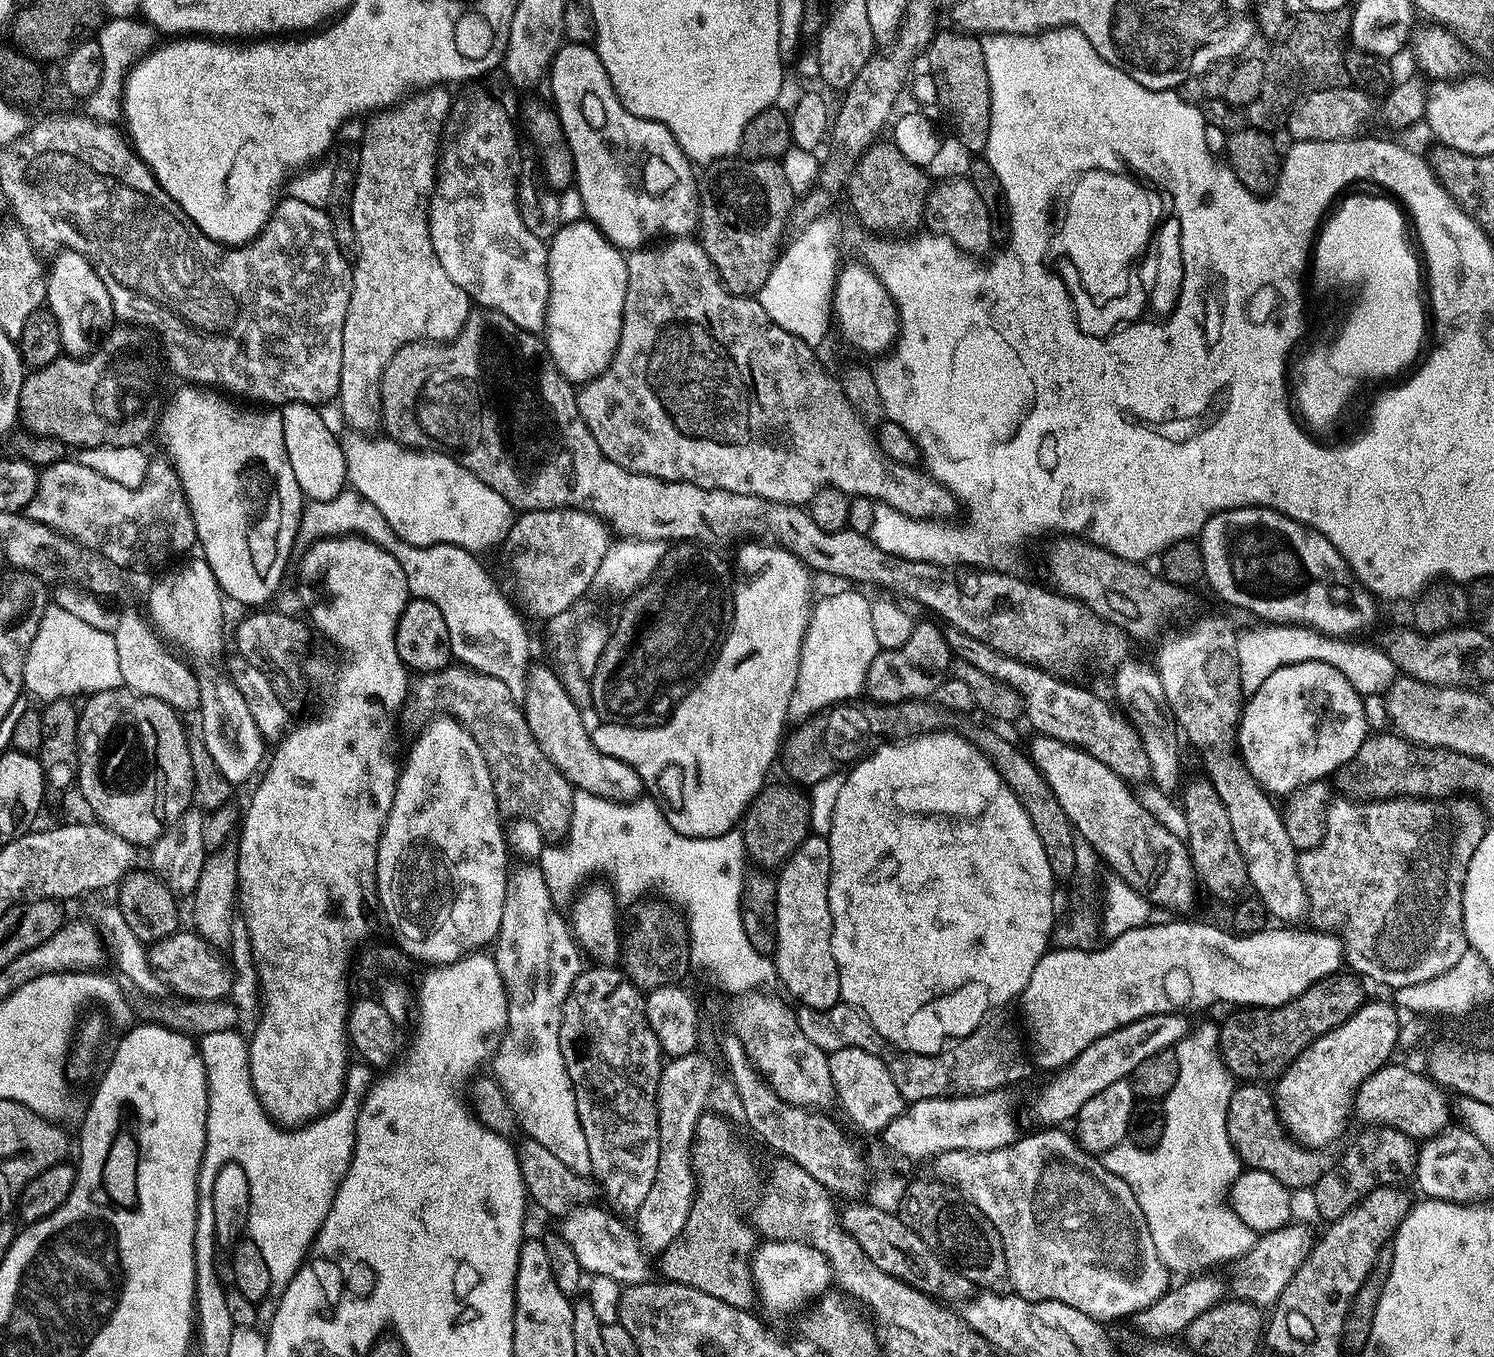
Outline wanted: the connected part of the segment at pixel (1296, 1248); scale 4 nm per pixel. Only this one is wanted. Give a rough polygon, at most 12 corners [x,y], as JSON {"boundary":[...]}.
{"boundary":[[1296,1223],[1263,1233],[1238,1264],[1235,1295],[1275,1305],[1314,1236]]}

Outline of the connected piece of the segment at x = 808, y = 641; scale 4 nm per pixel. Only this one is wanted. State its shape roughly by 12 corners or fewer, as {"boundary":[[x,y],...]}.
{"boundary":[[869,597],[815,601],[789,721],[865,691],[881,646]]}

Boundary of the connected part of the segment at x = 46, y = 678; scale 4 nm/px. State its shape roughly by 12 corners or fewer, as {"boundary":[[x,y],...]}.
{"boundary":[[50,604],[23,682],[41,701],[123,685],[111,632]]}

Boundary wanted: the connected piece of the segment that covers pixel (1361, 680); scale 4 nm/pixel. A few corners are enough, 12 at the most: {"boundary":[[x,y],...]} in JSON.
{"boundary":[[1299,624],[1236,633],[1240,691],[1282,666],[1326,662],[1363,698],[1373,733],[1398,673],[1383,647]]}

